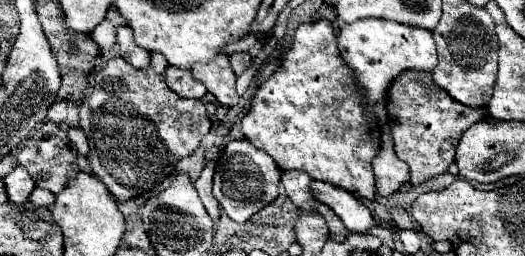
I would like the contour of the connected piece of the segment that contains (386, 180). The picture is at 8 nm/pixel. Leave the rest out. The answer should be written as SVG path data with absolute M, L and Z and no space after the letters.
M382 136L382 148L378 158L372 162L374 174L376 174L376 190L380 196L388 196L392 192L398 192L404 182L410 180L408 166L396 156L392 146L392 136Z

